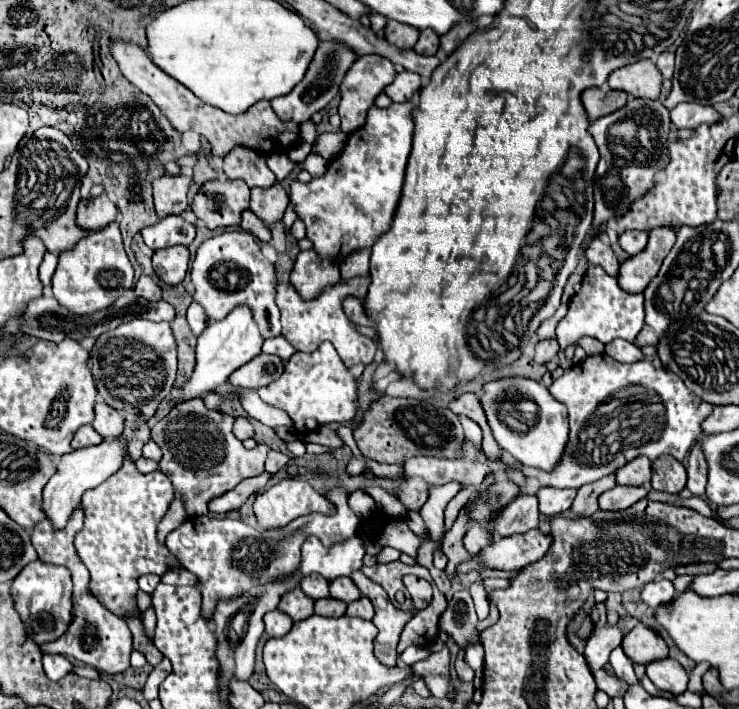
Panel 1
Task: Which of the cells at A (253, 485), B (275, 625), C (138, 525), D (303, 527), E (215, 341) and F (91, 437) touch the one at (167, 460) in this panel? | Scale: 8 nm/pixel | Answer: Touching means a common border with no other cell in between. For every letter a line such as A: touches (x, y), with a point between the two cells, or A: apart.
A: touches (232, 488)
B: apart
C: touches (169, 480)
D: touches (197, 515)
E: touches (191, 399)
F: apart

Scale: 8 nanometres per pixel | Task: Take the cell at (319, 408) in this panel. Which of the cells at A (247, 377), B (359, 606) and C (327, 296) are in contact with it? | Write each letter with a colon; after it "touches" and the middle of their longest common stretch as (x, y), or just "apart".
A: touches (275, 379)
B: apart
C: touches (333, 348)

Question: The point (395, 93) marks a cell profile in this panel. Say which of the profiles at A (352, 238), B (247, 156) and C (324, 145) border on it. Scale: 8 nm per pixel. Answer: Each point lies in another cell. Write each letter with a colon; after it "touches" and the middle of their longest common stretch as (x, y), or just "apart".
A: touches (403, 102)
B: apart
C: apart

